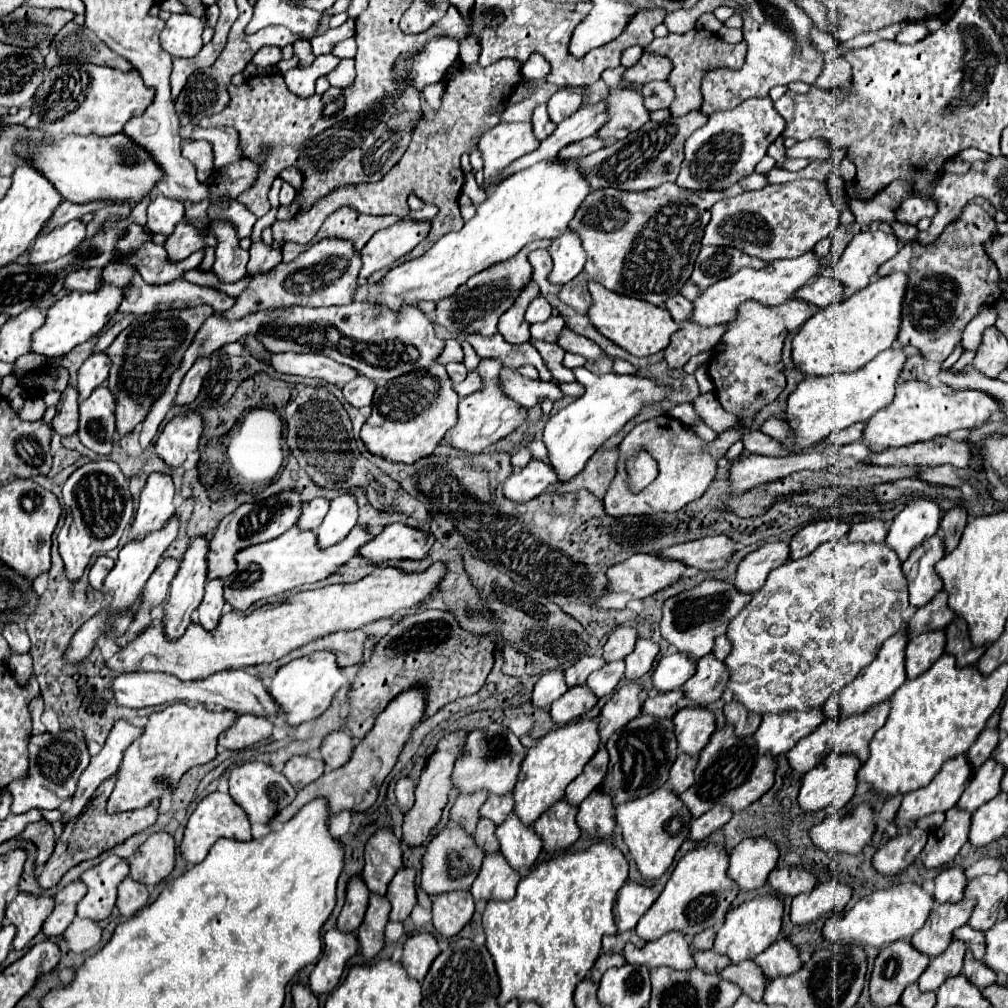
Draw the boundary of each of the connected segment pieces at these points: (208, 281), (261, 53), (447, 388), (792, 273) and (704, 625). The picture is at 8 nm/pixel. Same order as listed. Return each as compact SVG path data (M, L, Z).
M192 269L185 273L184 279L200 286L214 286L221 281L213 271L202 272L199 269Z
M264 46L264 48L260 48L260 50L254 54L254 58L252 58L252 62L254 62L256 66L264 66L264 68L276 66L280 60L282 60L282 52L280 52L278 46Z
M434 364L380 384L372 400L372 416L364 422L360 438L372 454L412 464L418 458L430 456L456 422L458 394L454 392L452 380L444 366Z
M810 250L794 260L774 260L766 268L742 268L734 276L724 278L722 282L716 282L708 290L702 290L700 298L694 302L694 314L692 322L714 326L714 324L726 324L732 322L738 316L738 306L746 300L758 300L762 304L784 304L790 300L808 280L812 280L820 272L820 258Z
M704 580L700 586L690 588L674 598L668 598L662 606L662 638L674 646L678 652L686 652L692 660L698 660L710 654L714 646L714 638L722 636L728 624L738 616L738 612L750 602L752 596L742 594L734 588L734 584L722 580Z

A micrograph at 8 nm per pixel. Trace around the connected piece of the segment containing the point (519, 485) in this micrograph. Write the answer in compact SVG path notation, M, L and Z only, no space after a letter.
M530 460L526 468L514 472L504 482L504 494L514 502L526 502L540 496L556 482L558 482L558 474L548 462Z

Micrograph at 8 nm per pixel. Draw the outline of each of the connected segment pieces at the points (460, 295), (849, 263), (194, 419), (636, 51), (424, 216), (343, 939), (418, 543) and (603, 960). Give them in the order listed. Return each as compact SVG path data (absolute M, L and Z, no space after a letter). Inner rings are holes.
M532 242L530 246L524 246L510 262L498 262L498 266L490 266L478 274L474 274L468 282L464 282L452 296L438 300L434 310L434 326L444 328L446 332L458 336L464 340L470 334L482 334L492 336L496 334L498 318L510 308L514 298L518 296L518 290L528 282L532 276L532 266L528 260L528 254L536 248L546 248L548 242Z
M866 230L856 234L838 262L832 264L836 282L846 286L848 292L862 290L872 282L878 268L898 254L900 246L902 242L894 232Z
M186 410L174 416L156 440L156 452L170 470L184 464L188 452L198 448L198 442L204 432L204 418L198 410Z
M638 46L628 48L628 50L622 54L622 64L624 64L626 68L634 66L634 64L640 60L640 52L642 52L642 48L638 48Z
M426 205L422 210L411 210L408 218L412 220L429 220L431 221L438 213L435 205Z
M328 930L324 936L322 956L310 974L310 990L316 996L332 992L340 982L340 976L346 968L346 962L354 956L356 950L358 950L356 934Z
M402 522L388 524L382 534L374 536L366 546L362 546L362 556L380 564L386 560L400 558L424 558L434 544L434 536L418 528L406 526Z
M600 954L600 958L596 960L592 972L590 972L590 980L592 982L600 982L602 974L608 970L608 968L618 968L624 964L624 956L622 954Z

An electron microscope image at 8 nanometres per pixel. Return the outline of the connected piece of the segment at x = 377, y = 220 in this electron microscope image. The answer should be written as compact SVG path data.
M338 208L334 214L330 214L330 218L326 218L326 222L322 224L320 232L316 234L318 242L322 238L340 238L340 240L350 240L354 244L354 252L360 254L364 244L372 238L372 234L380 228L386 228L390 224L394 224L398 218L393 215L372 216L368 214L360 214L352 208Z

